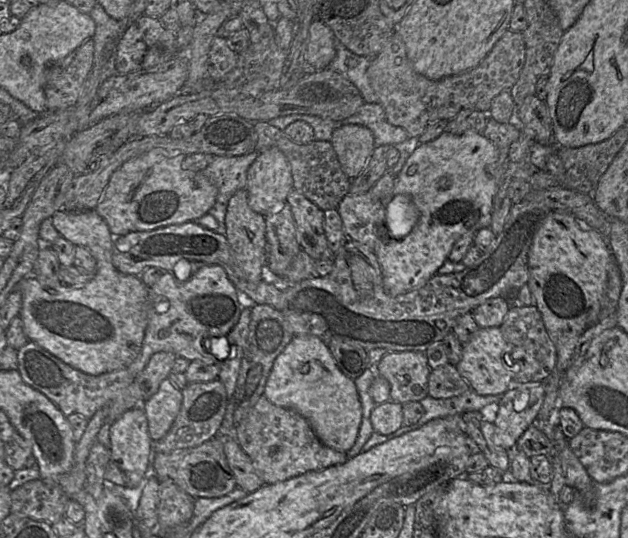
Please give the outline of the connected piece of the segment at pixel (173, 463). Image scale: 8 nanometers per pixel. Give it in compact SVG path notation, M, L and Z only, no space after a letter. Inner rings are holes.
M218 436L193 448L180 449L168 454L153 453L150 474L153 474L158 481L171 479L193 498L219 498L236 488L235 478Z

